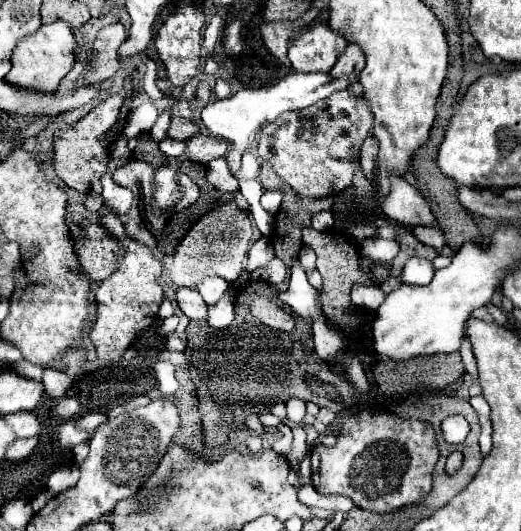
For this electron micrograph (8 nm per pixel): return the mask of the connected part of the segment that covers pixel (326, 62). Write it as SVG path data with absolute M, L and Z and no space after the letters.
M313 25L305 29L289 45L289 63L299 73L331 71L339 53L347 47L343 33L331 29L329 25Z

